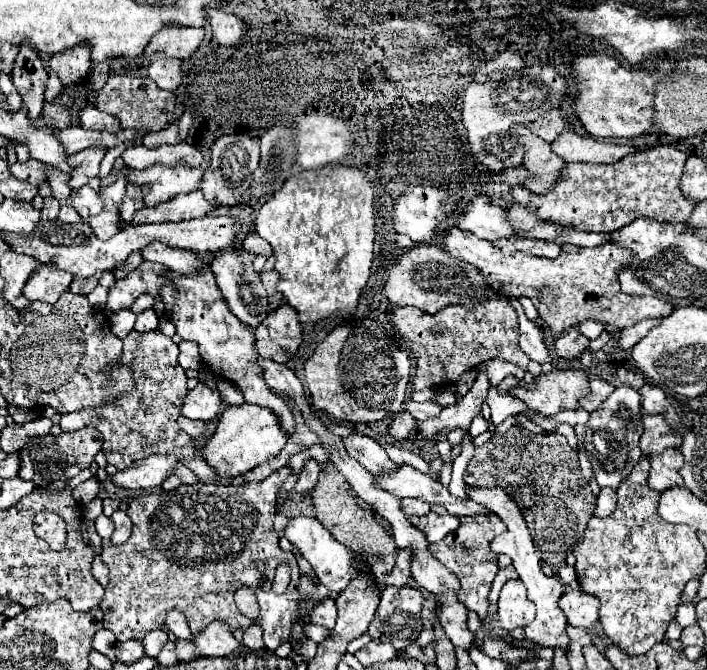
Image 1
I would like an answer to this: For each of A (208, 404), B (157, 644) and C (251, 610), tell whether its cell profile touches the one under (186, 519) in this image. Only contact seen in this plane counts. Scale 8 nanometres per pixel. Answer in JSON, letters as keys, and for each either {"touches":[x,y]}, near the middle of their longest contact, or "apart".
{"A":"apart","B":{"touches":[147,632]},"C":{"touches":[241,609]}}

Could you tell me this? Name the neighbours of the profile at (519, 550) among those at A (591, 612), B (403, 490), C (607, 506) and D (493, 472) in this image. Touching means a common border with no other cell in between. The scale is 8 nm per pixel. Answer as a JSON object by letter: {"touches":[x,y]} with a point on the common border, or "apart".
{"A":{"touches":[561,609]},"B":{"touches":[480,504]},"C":"apart","D":{"touches":[520,513]}}

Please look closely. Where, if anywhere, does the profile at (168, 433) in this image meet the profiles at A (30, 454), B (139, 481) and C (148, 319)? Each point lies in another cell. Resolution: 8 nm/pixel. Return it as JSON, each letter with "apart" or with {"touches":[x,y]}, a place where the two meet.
{"A":{"touches":[89,427]},"B":{"touches":[153,455]},"C":{"touches":[144,331]}}

